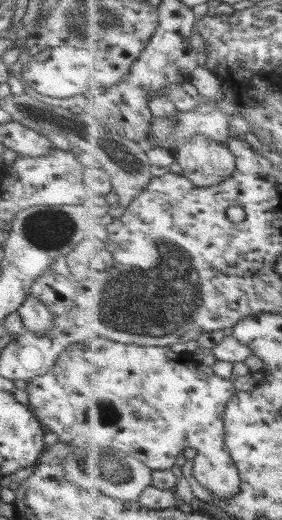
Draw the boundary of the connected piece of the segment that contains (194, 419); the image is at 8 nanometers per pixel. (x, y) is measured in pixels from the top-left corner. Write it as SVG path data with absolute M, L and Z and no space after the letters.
M90 338L79 342L72 341L72 343L68 343L60 350L59 356L48 373L33 377L27 381L25 392L28 400L26 406L30 410L30 413L33 413L33 416L38 420L40 425L44 425L50 433L55 433L62 443L76 447L77 449L84 449L85 447L115 448L128 455L133 455L136 459L140 459L142 463L145 463L153 470L172 470L175 466L174 463L176 463L178 453L192 448L197 453L193 467L194 475L203 486L209 489L211 494L214 494L221 500L227 500L240 493L242 485L241 473L239 472L237 462L233 460L225 442L225 409L229 401L237 395L237 387L230 378L220 377L217 373L214 373L212 366L203 365L200 361L196 361L190 352L175 353L170 350L170 347L123 344L110 338Z

